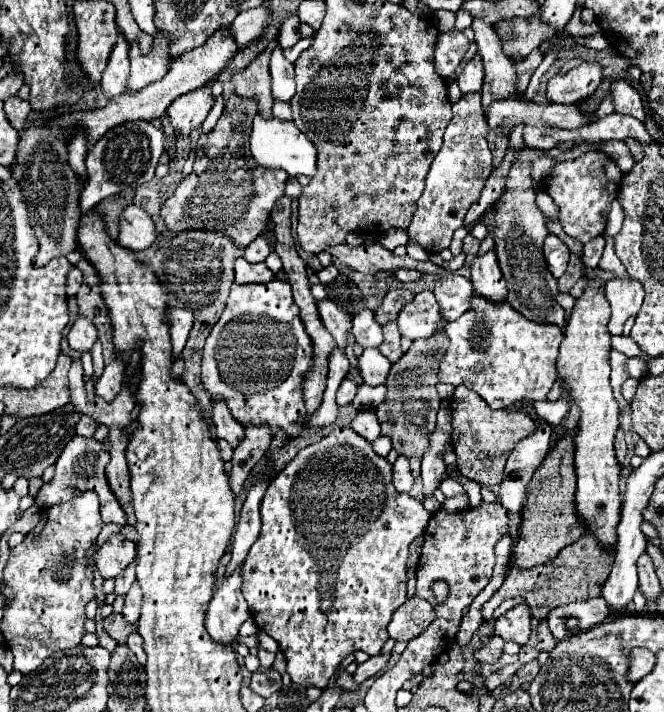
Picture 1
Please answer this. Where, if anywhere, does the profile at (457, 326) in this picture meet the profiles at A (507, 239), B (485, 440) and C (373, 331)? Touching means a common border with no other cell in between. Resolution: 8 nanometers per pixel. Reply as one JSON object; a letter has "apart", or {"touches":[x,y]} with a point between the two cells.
{"A":{"touches":[530,319]},"B":{"touches":[482,398]},"C":"apart"}

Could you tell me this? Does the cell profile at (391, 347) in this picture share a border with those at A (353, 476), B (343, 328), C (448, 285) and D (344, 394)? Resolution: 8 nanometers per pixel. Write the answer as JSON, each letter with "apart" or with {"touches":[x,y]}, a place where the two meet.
{"A":"apart","B":"apart","C":"apart","D":"apart"}

